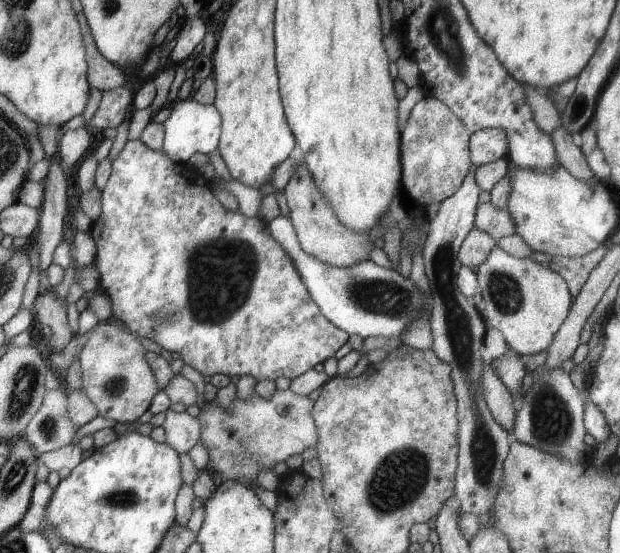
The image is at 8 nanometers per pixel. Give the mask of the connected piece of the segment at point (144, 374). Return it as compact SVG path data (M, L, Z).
M115 322L92 329L91 336L87 338L89 342L85 342L79 354L81 386L87 398L99 410L99 415L118 423L131 424L148 411L153 397L160 390L156 373L145 356L148 351L133 332L117 326Z

